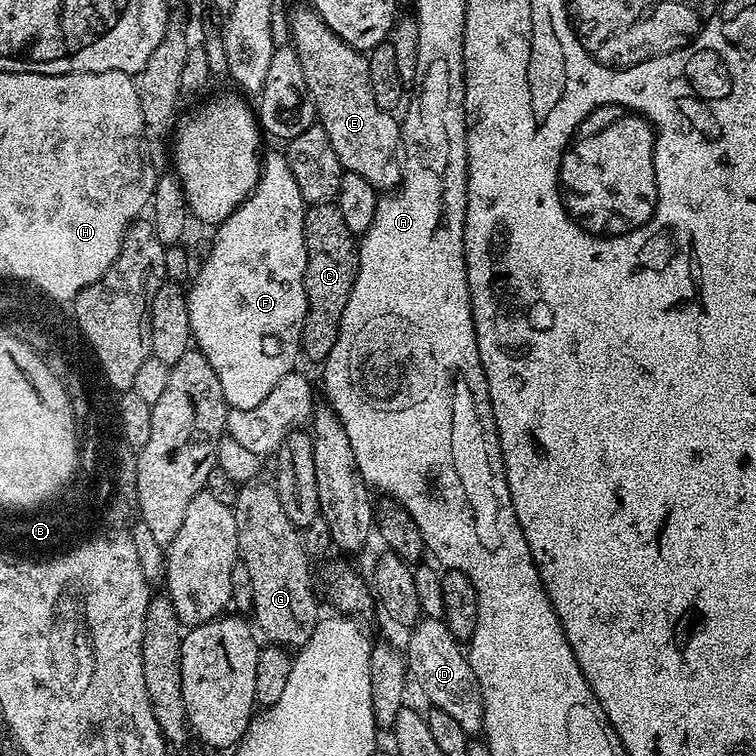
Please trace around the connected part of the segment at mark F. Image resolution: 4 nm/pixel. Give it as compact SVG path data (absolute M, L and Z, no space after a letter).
M265 151L262 156L260 177L254 186L254 190L238 205L234 214L230 214L230 218L226 218L221 224L215 225L216 237L213 238L212 245L208 248L208 257L202 260L199 265L199 272L195 274L191 281L191 284L193 283L192 288L190 284L187 289L192 339L195 347L200 350L206 361L210 362L210 366L214 368L214 372L218 376L218 382L221 383L222 394L225 395L225 401L229 408L251 410L253 406L258 406L258 402L262 402L262 398L266 398L266 394L270 394L270 390L274 390L274 386L278 386L278 382L282 382L282 378L286 378L295 369L292 367L296 364L296 356L301 355L300 335L308 309L308 299L304 289L304 275L306 274L306 262L308 261L306 258L306 242L304 241L305 211L306 205L302 194L298 190L298 182L294 182L294 173L290 171L290 162L287 155L283 151Z

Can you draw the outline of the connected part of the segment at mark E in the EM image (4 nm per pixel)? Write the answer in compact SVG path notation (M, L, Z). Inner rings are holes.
M308 6L292 16L290 47L298 54L298 62L302 62L302 74L314 98L317 121L330 134L330 146L334 146L334 154L338 154L345 172L359 174L377 190L395 189L404 175L401 121L374 102L367 55L342 42Z

